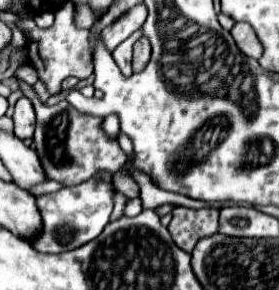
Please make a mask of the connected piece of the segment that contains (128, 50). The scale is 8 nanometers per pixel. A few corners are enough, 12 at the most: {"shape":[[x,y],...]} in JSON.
{"shape":[[134,32],[112,52],[124,76],[132,76],[132,46],[140,36]]}

